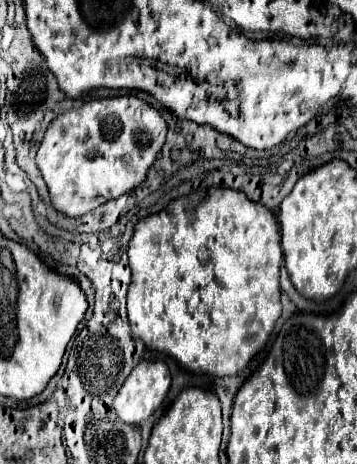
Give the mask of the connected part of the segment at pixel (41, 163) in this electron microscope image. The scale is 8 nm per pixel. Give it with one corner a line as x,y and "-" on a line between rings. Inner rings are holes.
115,96
115,98
89,100
79,110
59,114
49,124
39,144
39,152
35,160
49,188
53,208
69,218
79,218
95,210
97,206
105,204
107,200
119,198
121,194
131,192
145,180
149,166
155,162
155,156
165,142
165,134
167,134
167,124
161,118
161,114
137,96

